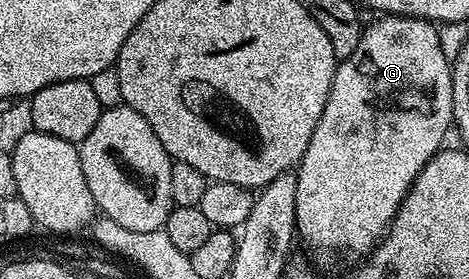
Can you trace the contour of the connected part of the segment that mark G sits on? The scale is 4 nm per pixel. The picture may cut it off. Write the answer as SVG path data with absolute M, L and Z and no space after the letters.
M381 16L371 26L365 28L360 37L358 48L336 66L334 83L330 87L330 95L326 99L326 107L322 110L322 119L318 119L318 127L314 127L314 135L310 135L310 143L302 155L296 174L296 237L308 249L321 253L324 257L360 257L371 254L380 244L388 227L396 218L400 204L406 199L410 187L416 182L416 176L426 167L426 163L435 153L439 153L445 144L444 136L453 128L452 119L452 67L453 62L442 53L439 43L439 28L431 21L420 17Z

